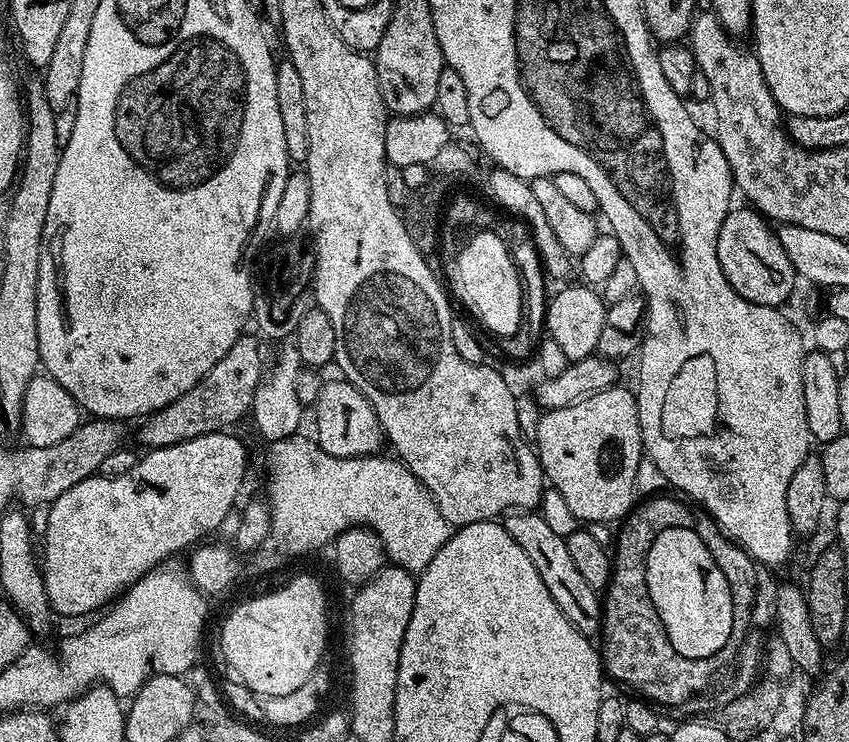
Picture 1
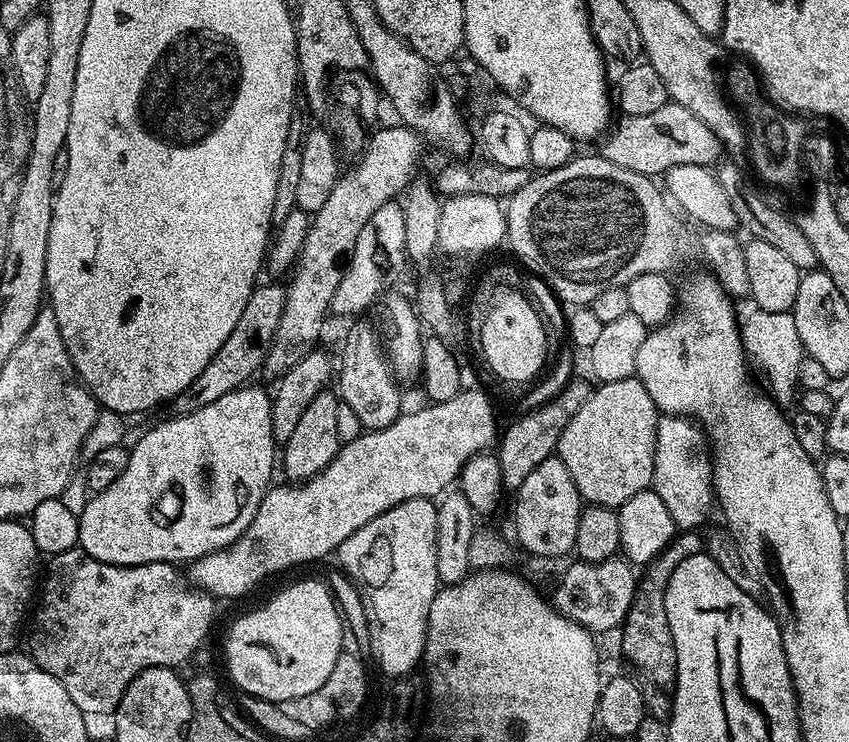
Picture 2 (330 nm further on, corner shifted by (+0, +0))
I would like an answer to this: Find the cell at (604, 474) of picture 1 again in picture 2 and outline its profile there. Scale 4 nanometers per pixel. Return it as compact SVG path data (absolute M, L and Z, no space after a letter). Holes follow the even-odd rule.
M635 375L622 381L601 383L590 398L566 422L566 430L562 430L555 455L570 470L570 478L574 486L578 486L578 494L585 505L597 504L603 508L619 509L628 498L634 497L639 491L651 489L654 474L654 454L656 453L656 427L660 421L658 409L646 394L646 386L636 379Z

